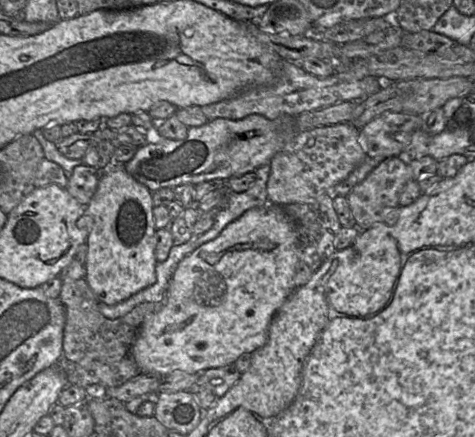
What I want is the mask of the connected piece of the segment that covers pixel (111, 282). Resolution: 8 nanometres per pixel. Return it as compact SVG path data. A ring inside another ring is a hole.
M115 164L111 170L102 173L96 192L86 206L86 213L93 219L93 227L86 239L88 253L85 263L85 279L100 302L116 305L156 282L153 207L152 192L136 181L125 170L124 164Z

